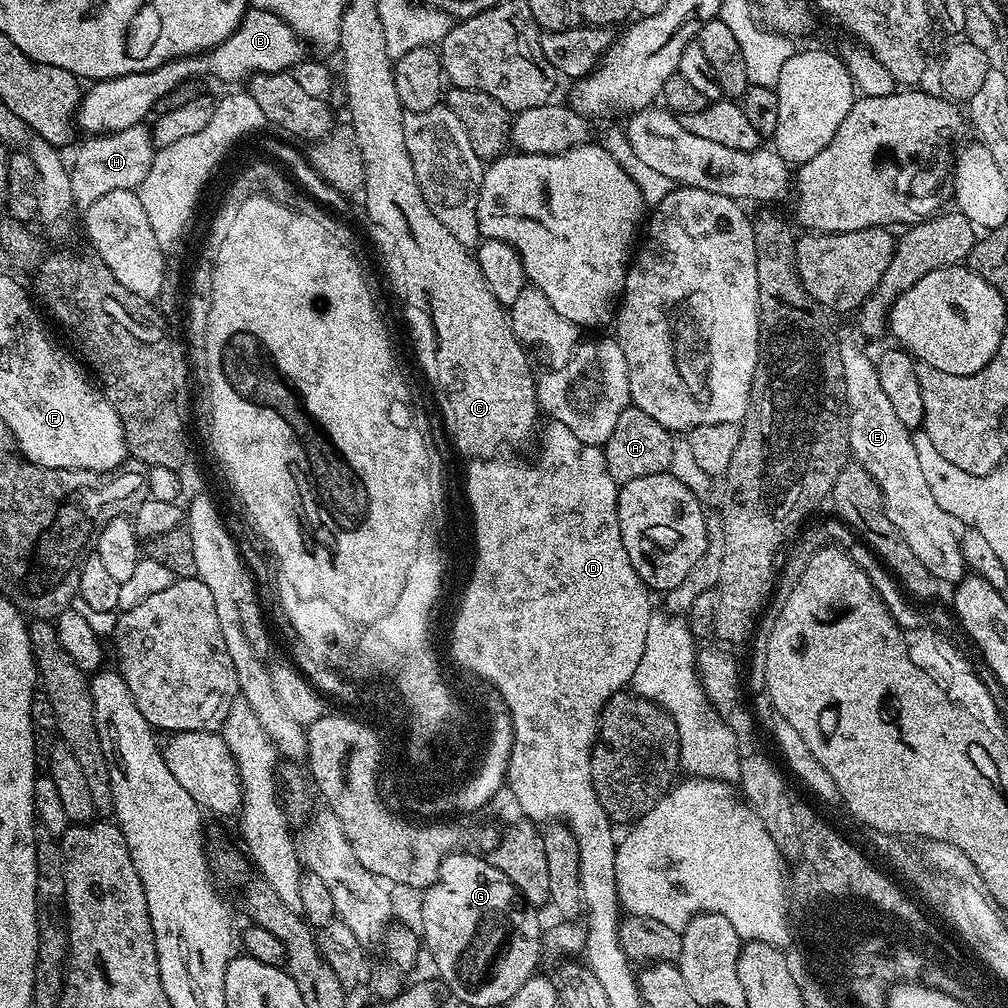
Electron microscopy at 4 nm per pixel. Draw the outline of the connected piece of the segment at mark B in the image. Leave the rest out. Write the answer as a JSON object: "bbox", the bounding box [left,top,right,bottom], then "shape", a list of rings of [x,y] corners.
{"bbox":[78,7,305,134],"shape":[[[249,7],[241,18],[240,24],[220,45],[211,49],[210,54],[183,56],[177,60],[168,60],[149,72],[135,72],[109,80],[97,80],[92,88],[80,97],[78,109],[78,128],[84,134],[107,134],[126,130],[135,124],[145,123],[144,115],[155,109],[158,101],[174,86],[187,80],[196,80],[209,72],[216,80],[247,81],[256,72],[286,72],[305,59],[305,45],[298,39],[293,28],[281,16],[275,16],[261,8]]]}

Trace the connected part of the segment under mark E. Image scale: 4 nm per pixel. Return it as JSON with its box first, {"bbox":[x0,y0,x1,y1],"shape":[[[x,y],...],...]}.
{"bbox":[839,339,966,586],"shape":[[[841,339],[839,345],[846,382],[844,403],[848,413],[848,447],[851,455],[855,463],[861,464],[872,475],[874,482],[878,482],[886,514],[890,514],[890,522],[894,522],[902,538],[906,538],[906,546],[918,554],[922,566],[926,566],[926,570],[930,570],[941,585],[955,586],[966,575],[964,552],[956,537],[957,525],[952,516],[946,514],[938,502],[934,502],[934,494],[930,494],[930,485],[922,474],[918,453],[914,451],[912,432],[902,426],[898,414],[894,414],[894,406],[890,406],[890,398],[886,398],[882,391],[876,360],[868,357],[856,340]]]}

